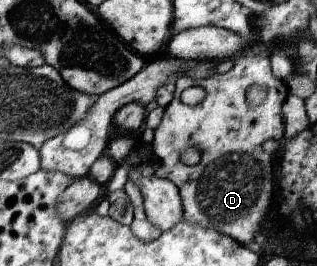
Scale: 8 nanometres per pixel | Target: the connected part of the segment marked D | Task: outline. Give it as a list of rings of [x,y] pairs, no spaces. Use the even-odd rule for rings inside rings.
[[[260,55],[242,56],[233,59],[233,62],[233,68],[225,74],[216,73],[198,79],[186,75],[178,78],[173,100],[164,108],[163,118],[154,130],[152,146],[157,170],[153,175],[175,184],[182,199],[184,216],[189,222],[199,222],[207,228],[217,228],[221,234],[227,234],[233,240],[249,247],[249,244],[255,241],[255,234],[264,229],[265,208],[271,208],[271,200],[277,198],[278,178],[273,172],[272,154],[265,152],[263,144],[267,140],[279,141],[284,138],[282,108],[289,91],[286,81],[273,77],[269,58]],[[189,86],[201,86],[207,92],[205,100],[199,104],[185,104],[180,94]],[[251,86],[267,88],[265,100],[257,106],[247,104],[247,90]],[[193,146],[201,150],[201,160],[197,166],[185,166],[181,162],[181,152]]]

